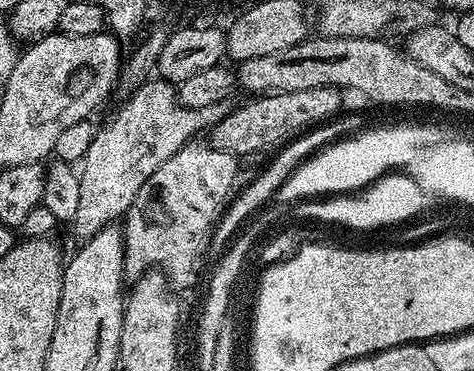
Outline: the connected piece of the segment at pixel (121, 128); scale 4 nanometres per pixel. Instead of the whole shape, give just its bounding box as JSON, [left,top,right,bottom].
[72,80,227,240]

